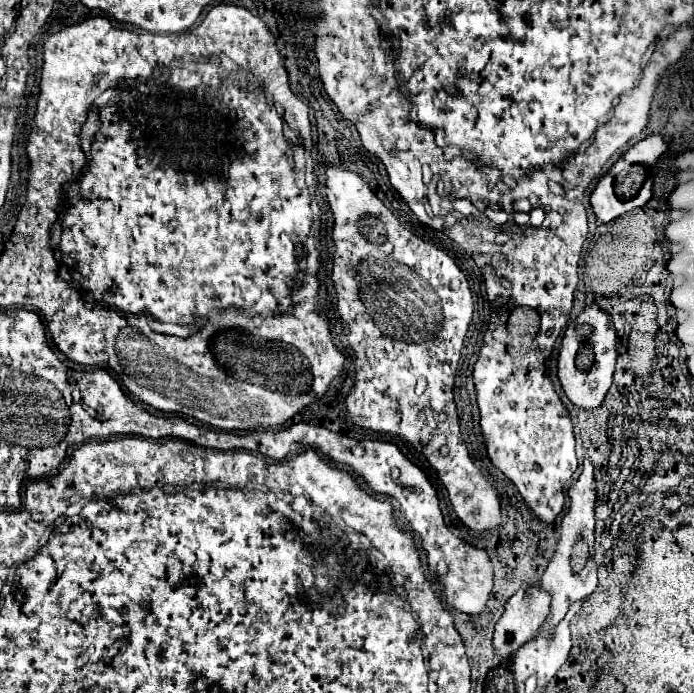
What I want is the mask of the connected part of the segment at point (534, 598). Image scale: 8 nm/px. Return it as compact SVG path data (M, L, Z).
M531 585L527 589L519 589L505 603L505 613L497 621L495 633L493 633L493 645L503 659L509 659L515 653L515 649L519 649L519 645L527 643L539 631L539 627L543 625L543 621L549 615L549 603L551 603L551 595L549 595L549 591L541 589L541 585Z

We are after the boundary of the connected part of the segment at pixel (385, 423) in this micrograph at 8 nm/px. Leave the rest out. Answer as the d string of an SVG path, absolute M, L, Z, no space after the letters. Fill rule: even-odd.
M331 163L325 171L325 187L335 219L331 279L345 337L355 351L355 383L347 395L347 417L363 429L393 433L407 439L437 469L459 521L475 533L493 531L503 519L501 493L473 465L461 437L459 415L453 401L461 347L473 319L473 295L467 277L445 251L399 223L361 175Z

